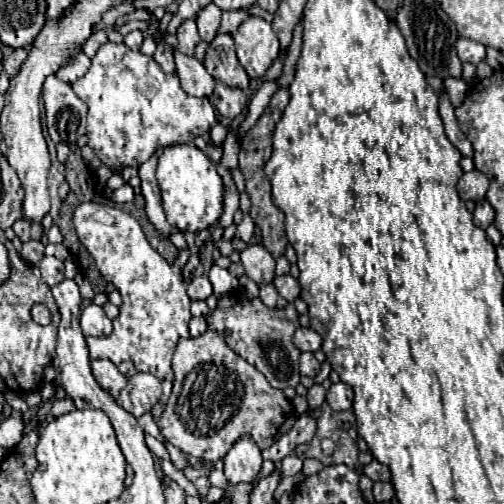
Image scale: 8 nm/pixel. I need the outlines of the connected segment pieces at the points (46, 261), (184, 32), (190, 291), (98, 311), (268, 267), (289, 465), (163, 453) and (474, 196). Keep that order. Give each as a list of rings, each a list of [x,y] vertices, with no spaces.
[[[43,257],[39,261],[39,269],[41,269],[41,277],[43,281],[51,287],[51,285],[57,285],[61,283],[65,277],[63,277],[63,261],[59,261],[57,257]]]
[[[185,21],[179,31],[177,31],[177,49],[185,55],[193,55],[195,47],[199,43],[199,33],[197,33],[197,25],[195,21]]]
[[[207,275],[193,277],[191,283],[187,285],[187,295],[189,295],[191,301],[205,301],[207,297],[211,297],[213,289],[211,289],[211,283],[209,283]]]
[[[89,303],[83,313],[81,313],[81,331],[83,335],[91,335],[91,337],[107,337],[113,331],[113,323],[111,319],[105,315],[105,311],[95,305]]]
[[[251,245],[241,251],[241,263],[245,267],[245,275],[253,279],[257,285],[271,283],[275,271],[275,259],[271,253],[261,245]]]
[[[289,455],[283,459],[281,471],[283,471],[283,475],[297,475],[301,471],[301,461],[295,455]]]
[[[147,434],[145,435],[145,441],[149,450],[158,458],[164,460],[170,459],[169,452],[163,443],[155,439],[153,436]]]
[[[473,169],[471,173],[463,173],[463,177],[457,183],[457,191],[459,191],[459,197],[463,201],[469,201],[469,199],[479,201],[479,199],[483,199],[485,193],[487,193],[487,187],[489,187],[487,175],[483,175],[477,169]]]

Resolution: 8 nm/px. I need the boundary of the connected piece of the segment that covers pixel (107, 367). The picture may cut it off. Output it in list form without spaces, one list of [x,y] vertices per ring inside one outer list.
[[[99,359],[99,361],[93,361],[91,363],[91,371],[93,371],[93,377],[97,379],[97,383],[113,397],[117,399],[121,389],[127,385],[127,377],[119,373],[119,369],[107,361],[107,359]]]

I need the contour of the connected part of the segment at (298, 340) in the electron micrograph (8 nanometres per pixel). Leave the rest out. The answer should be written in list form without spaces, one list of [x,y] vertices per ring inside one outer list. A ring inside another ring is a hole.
[[[299,327],[293,337],[293,343],[299,347],[299,351],[311,351],[311,353],[321,349],[321,341],[323,341],[321,335],[311,327]]]

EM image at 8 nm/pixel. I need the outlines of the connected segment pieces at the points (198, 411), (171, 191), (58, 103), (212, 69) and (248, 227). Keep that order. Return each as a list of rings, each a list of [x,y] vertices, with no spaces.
[[[207,329],[199,337],[187,337],[177,343],[175,355],[173,355],[173,391],[165,405],[163,415],[159,417],[159,429],[161,435],[175,447],[179,447],[183,453],[193,455],[197,459],[215,463],[225,457],[229,447],[241,439],[245,433],[249,433],[255,443],[261,449],[271,447],[285,431],[289,431],[295,423],[295,411],[289,403],[289,399],[283,395],[283,391],[271,387],[261,371],[257,371],[251,363],[241,359],[235,351],[227,347],[227,343],[219,337],[217,331]]]
[[[193,143],[169,145],[161,151],[157,165],[157,183],[161,187],[163,209],[171,225],[179,227],[181,231],[197,233],[217,223],[223,211],[223,181],[213,161],[209,161],[205,153]]]
[[[49,75],[41,91],[47,115],[47,129],[55,143],[69,143],[69,137],[79,137],[85,133],[87,103],[83,103],[71,89],[71,85]]]
[[[219,33],[209,43],[203,65],[217,81],[221,81],[229,87],[239,87],[239,89],[249,93],[249,77],[243,71],[239,59],[235,55],[235,45],[233,45],[231,35],[221,35]]]
[[[245,214],[241,223],[237,226],[236,237],[240,238],[244,242],[248,242],[251,233],[253,233],[255,223],[249,214]]]

